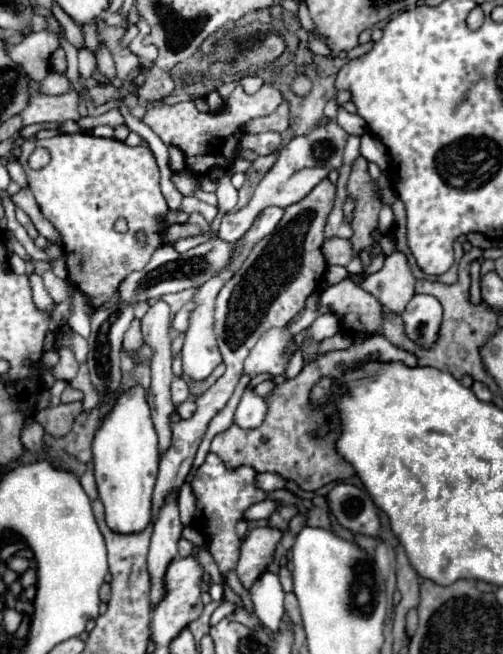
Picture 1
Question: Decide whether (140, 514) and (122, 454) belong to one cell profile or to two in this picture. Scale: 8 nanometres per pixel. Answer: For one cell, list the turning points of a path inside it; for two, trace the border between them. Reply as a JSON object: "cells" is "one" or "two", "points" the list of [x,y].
{"cells":"one","points":[[132,484]]}

